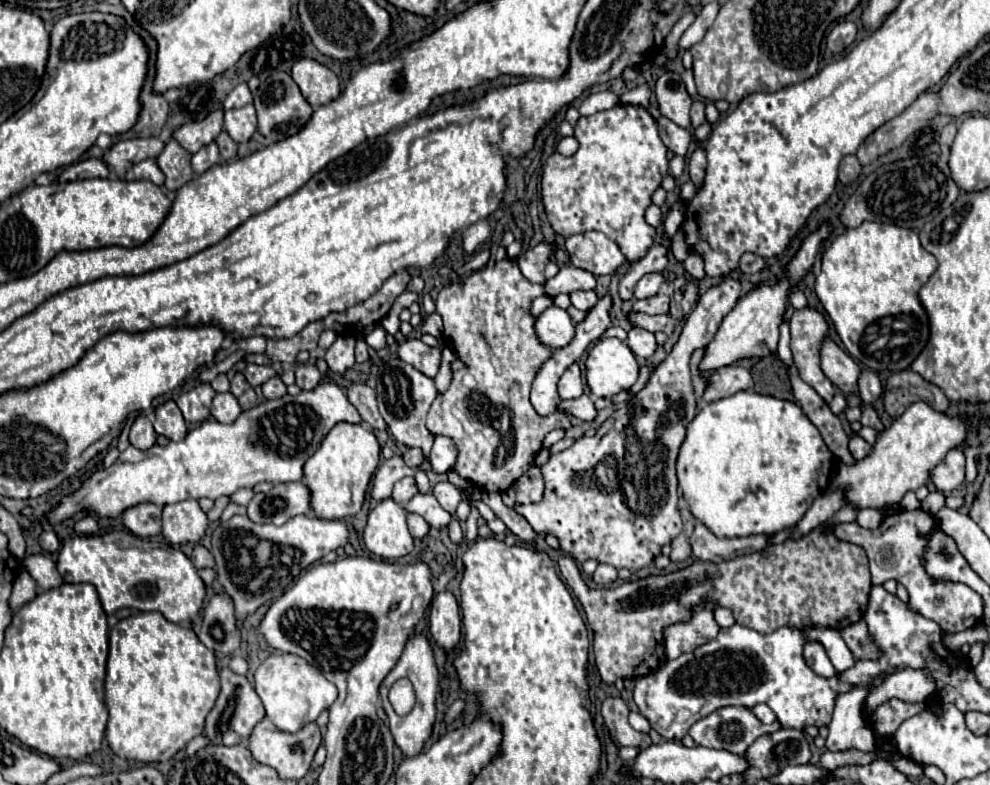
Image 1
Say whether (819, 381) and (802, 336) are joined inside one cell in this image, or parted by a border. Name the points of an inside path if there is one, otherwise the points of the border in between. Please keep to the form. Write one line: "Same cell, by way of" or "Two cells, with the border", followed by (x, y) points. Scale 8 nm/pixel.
Same cell, by way of (811, 359)

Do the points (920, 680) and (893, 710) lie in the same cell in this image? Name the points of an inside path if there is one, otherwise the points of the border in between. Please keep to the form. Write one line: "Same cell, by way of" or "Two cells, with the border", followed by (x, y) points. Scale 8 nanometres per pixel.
Two cells, with the border (866, 713), (872, 712), (876, 707), (887, 703), (893, 698), (898, 698), (908, 703), (926, 702)

